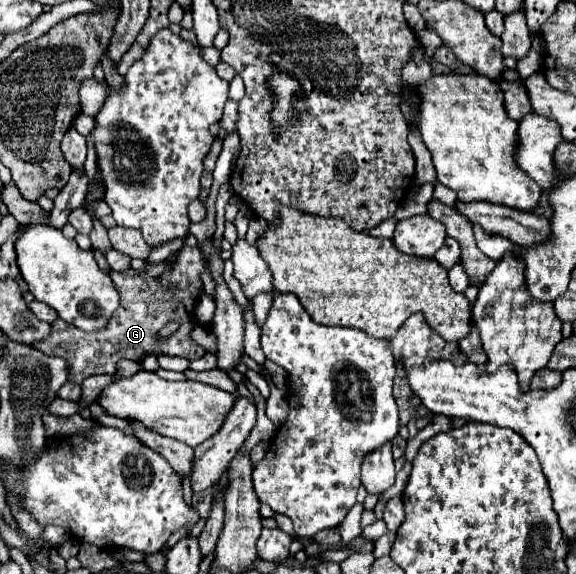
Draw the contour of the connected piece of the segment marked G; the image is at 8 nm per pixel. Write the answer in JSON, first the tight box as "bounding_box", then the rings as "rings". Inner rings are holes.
{"bounding_box":[32,246,210,384],"rings":[[[184,246],[176,256],[172,256],[172,264],[168,260],[160,264],[150,264],[146,262],[144,272],[136,270],[126,270],[126,272],[110,272],[116,288],[120,290],[120,308],[112,316],[108,328],[104,332],[80,332],[78,328],[72,328],[70,324],[64,324],[64,320],[52,322],[52,332],[32,344],[32,348],[40,350],[46,356],[58,356],[68,362],[68,380],[74,384],[82,384],[84,378],[88,376],[98,376],[98,374],[116,374],[116,364],[122,358],[142,362],[146,356],[184,356],[186,360],[198,360],[206,354],[206,348],[196,344],[190,338],[190,332],[196,326],[202,326],[210,330],[210,324],[202,324],[194,310],[196,310],[196,298],[200,296],[202,290],[202,278],[200,274],[204,272],[204,258],[198,250],[198,246],[190,248]],[[166,322],[178,322],[180,328],[168,336],[162,338],[158,330]]]}

